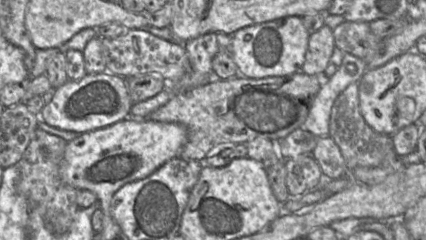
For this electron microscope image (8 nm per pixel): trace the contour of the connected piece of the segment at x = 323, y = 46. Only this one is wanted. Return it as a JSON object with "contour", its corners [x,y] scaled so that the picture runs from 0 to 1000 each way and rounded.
{"contour":[[[761,104],[739,138],[728,142],[707,300],[732,317],[758,317],[784,200],[782,125],[770,108]]]}

